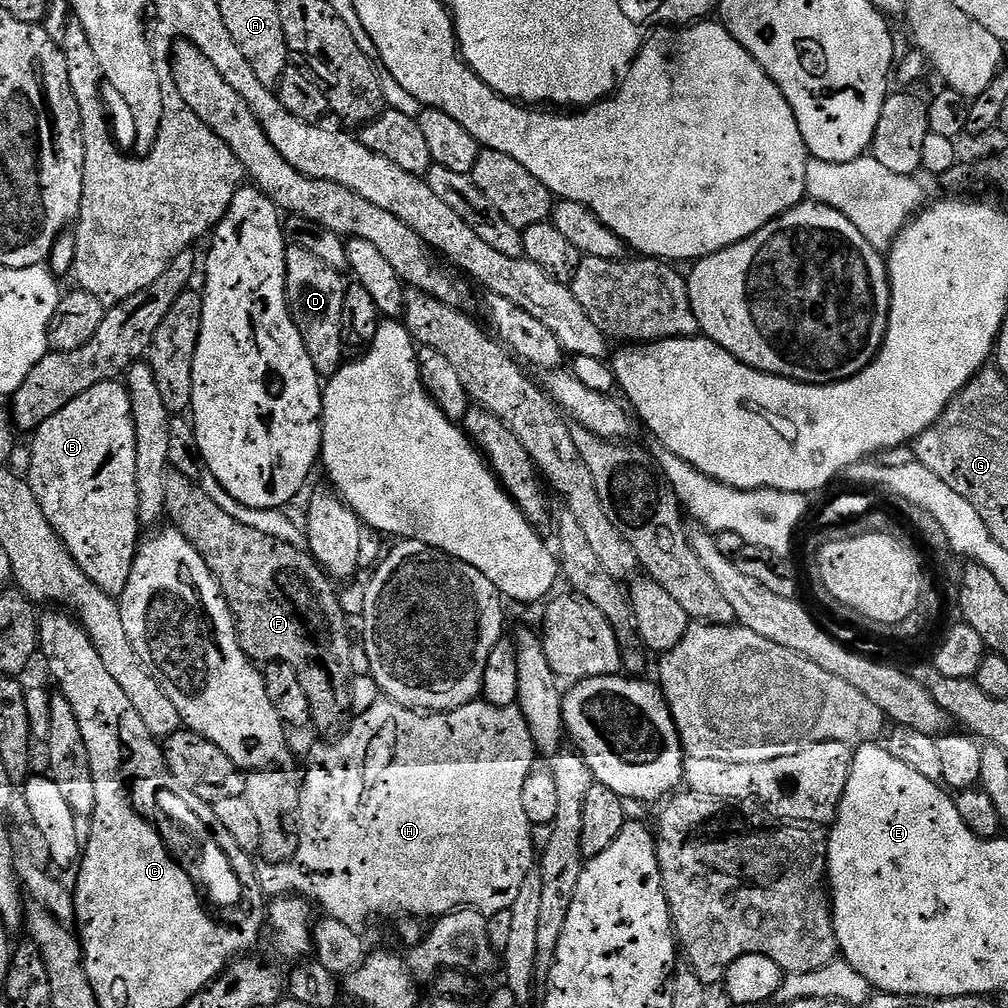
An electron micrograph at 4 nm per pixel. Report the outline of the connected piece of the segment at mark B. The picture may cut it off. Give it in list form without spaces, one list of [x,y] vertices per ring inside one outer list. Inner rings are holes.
[[[120,380],[90,386],[86,394],[78,394],[74,402],[62,406],[54,418],[46,418],[31,440],[32,461],[28,464],[26,479],[34,490],[34,498],[38,498],[38,506],[42,506],[42,514],[46,514],[46,522],[50,522],[52,529],[59,534],[86,578],[106,594],[119,598],[126,590],[126,582],[130,582],[130,570],[142,540],[138,482],[134,474],[138,450],[134,442],[132,403],[127,387]]]

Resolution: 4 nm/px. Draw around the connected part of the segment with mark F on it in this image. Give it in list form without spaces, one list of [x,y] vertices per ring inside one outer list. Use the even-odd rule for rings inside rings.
[[[171,470],[166,474],[166,510],[164,515],[169,521],[172,519],[171,527],[175,531],[181,532],[192,543],[194,550],[198,550],[198,554],[202,554],[206,566],[214,574],[216,581],[220,583],[220,593],[226,598],[226,602],[230,606],[232,617],[236,623],[236,633],[240,639],[240,645],[242,650],[248,655],[249,660],[253,662],[281,660],[286,662],[286,666],[294,666],[294,674],[298,674],[298,682],[302,682],[302,690],[306,690],[306,698],[310,698],[312,724],[315,727],[320,727],[324,732],[333,731],[332,733],[335,733],[337,730],[343,729],[350,713],[353,711],[351,654],[354,640],[352,640],[351,634],[348,633],[348,620],[344,617],[344,608],[340,605],[340,596],[336,593],[337,585],[332,577],[321,568],[318,561],[312,557],[311,552],[302,548],[295,548],[286,542],[278,542],[278,538],[270,538],[270,534],[262,534],[262,530],[250,530],[250,526],[242,526],[242,522],[238,522],[238,518],[230,518],[230,514],[226,514],[226,510],[222,510],[222,506],[218,506],[218,502],[213,502],[201,490],[197,481],[186,478],[186,474],[178,474]]]

